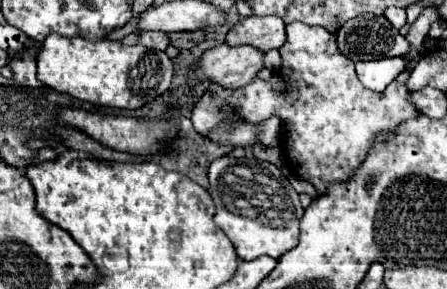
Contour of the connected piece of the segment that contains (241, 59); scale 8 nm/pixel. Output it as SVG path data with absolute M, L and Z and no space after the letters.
M221 44L207 50L193 68L195 78L209 78L223 88L241 88L249 84L263 66L265 52L253 46L229 46Z

